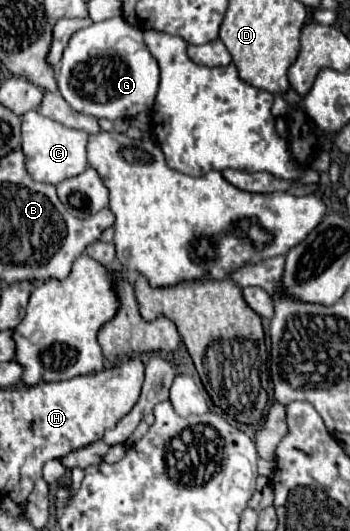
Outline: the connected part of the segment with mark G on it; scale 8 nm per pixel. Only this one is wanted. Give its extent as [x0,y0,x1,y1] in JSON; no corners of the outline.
[57,16,159,120]

